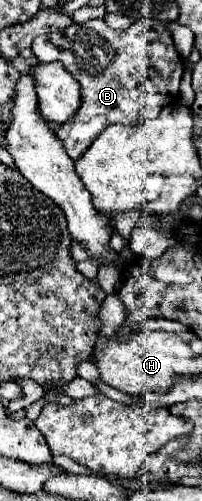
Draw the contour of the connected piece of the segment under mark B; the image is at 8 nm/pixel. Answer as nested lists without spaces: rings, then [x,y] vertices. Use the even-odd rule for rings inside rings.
[[[88,20],[86,24],[72,24],[62,32],[38,36],[32,42],[32,52],[44,64],[62,62],[82,84],[82,108],[78,116],[56,130],[72,160],[82,156],[106,126],[118,122],[140,126],[178,100],[184,60],[176,52],[166,22],[140,20],[126,30],[112,30],[104,20]]]

